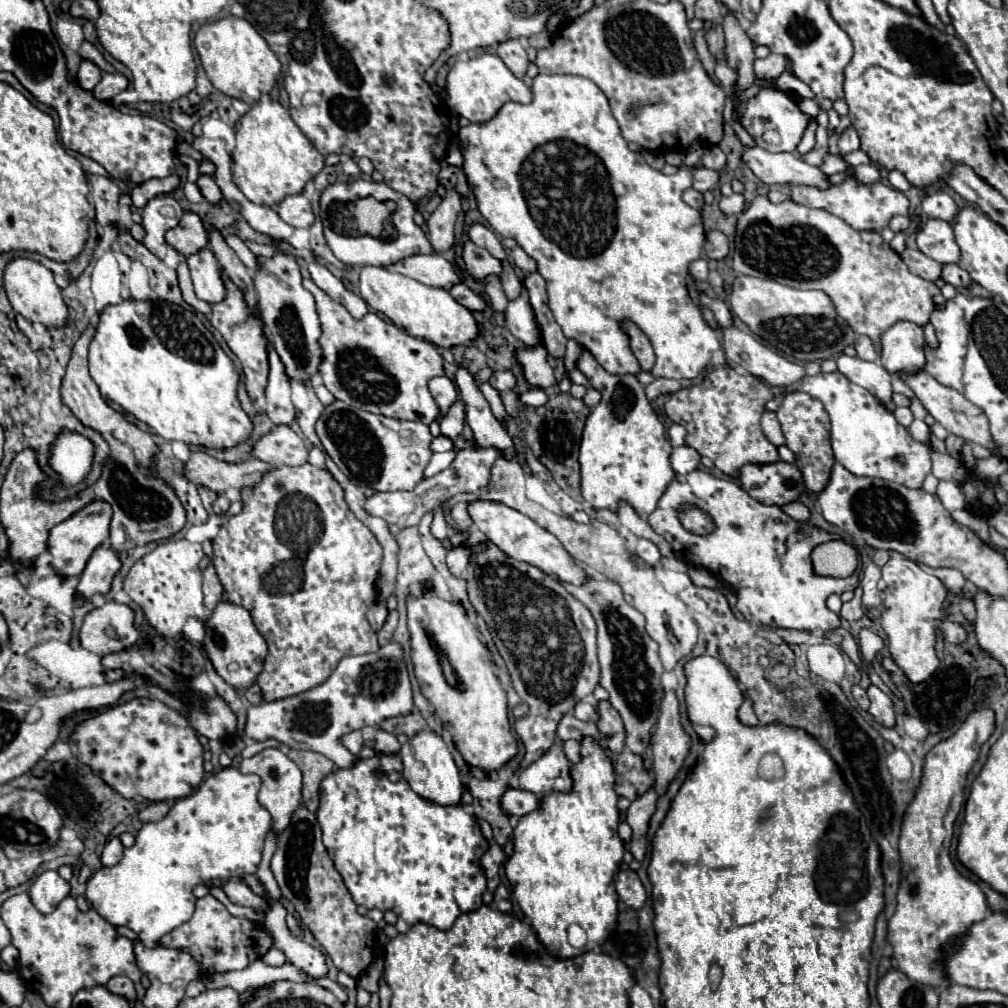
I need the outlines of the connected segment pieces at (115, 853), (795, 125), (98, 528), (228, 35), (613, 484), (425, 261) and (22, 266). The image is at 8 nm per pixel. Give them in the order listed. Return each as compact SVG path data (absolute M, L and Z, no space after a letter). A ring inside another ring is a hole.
M118 837L110 839L102 851L102 865L106 865L106 867L116 865L122 859L122 851L124 851L124 847L122 847L120 839Z
M764 87L760 89L760 93L750 99L744 107L744 113L742 113L742 127L752 135L752 139L756 141L756 145L772 151L772 153L780 153L780 151L796 151L796 145L800 143L802 139L802 133L808 125L808 115L804 115L800 109L798 109L798 103L784 91L776 91L774 87ZM766 131L774 131L778 137L774 143L768 143L762 135Z
M94 501L94 503L86 505L84 509L80 509L78 513L74 513L70 519L66 519L60 525L52 527L50 537L48 537L48 551L52 555L52 567L56 569L56 573L60 573L62 577L80 575L84 571L84 567L86 567L92 551L104 539L108 539L110 519L112 519L110 505L104 503L104 501Z
M228 15L218 21L204 23L194 35L194 47L212 85L218 91L236 97L248 105L256 103L264 93L272 89L282 67L262 35L244 17Z
M582 349L576 367L588 377L590 387L602 393L602 401L590 411L586 419L586 427L582 433L582 445L580 445L580 467L582 467L582 495L588 503L592 503L596 509L610 509L616 511L618 501L626 499L640 517L648 517L656 503L660 501L660 495L664 495L668 483L674 479L674 471L670 467L670 453L672 447L664 437L664 425L658 421L654 409L650 407L644 385L636 379L636 375L612 375L600 367L600 363L594 359L594 355L586 349Z
M440 253L410 255L398 263L388 265L386 269L392 273L402 273L406 277L412 277L424 285L444 287L444 289L450 289L454 283L460 281L454 271L454 265L446 261Z
M14 257L4 269L4 291L8 295L10 305L28 321L40 321L46 327L60 327L66 323L66 303L62 301L60 287L54 283L52 271L48 271L42 263L26 257Z

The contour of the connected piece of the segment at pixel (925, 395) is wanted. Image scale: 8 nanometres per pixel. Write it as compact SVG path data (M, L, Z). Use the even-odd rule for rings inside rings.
M916 371L916 373L900 373L902 381L914 391L914 395L920 399L920 403L926 407L926 411L938 421L942 423L950 433L966 439L968 443L978 443L978 445L984 445L988 447L992 453L998 453L994 443L992 443L992 437L990 437L990 429L988 429L988 419L986 415L976 407L972 405L962 393L958 393L956 389L952 387L944 387L942 383L938 383L932 375L928 375L926 371Z

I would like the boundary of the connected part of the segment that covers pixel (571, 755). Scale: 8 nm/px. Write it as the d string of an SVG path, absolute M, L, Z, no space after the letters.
M570 739L562 747L564 747L564 753L566 753L566 757L568 757L570 763L578 763L580 761L580 745L578 745L578 741Z

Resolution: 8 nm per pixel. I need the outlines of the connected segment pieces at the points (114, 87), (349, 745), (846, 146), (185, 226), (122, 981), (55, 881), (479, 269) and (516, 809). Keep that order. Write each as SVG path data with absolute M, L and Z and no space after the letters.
M104 73L92 93L100 101L110 101L114 95L124 91L126 87L128 87L128 79L122 73Z
M350 731L342 737L342 745L352 753L352 755L358 755L360 749L362 749L362 733L360 731Z
M848 127L840 139L838 139L838 149L840 149L840 157L842 155L848 155L850 151L856 151L860 147L860 139L856 135L856 129L854 127Z
M184 213L180 223L166 233L166 241L182 255L194 255L208 245L208 231L196 213Z
M118 975L118 977L112 977L106 987L112 991L112 993L118 993L122 997L126 997L130 1003L136 1001L136 989L134 989L134 983L132 979L128 979L126 975Z
M44 871L30 887L30 897L40 913L52 913L58 903L70 893L70 883L58 875L58 871Z
M472 241L464 243L464 251L462 251L462 259L466 263L466 271L474 277L474 281L478 283L486 283L488 275L500 275L502 271L502 263L500 259L492 257L488 251L484 251L482 247L474 245Z
M508 789L502 797L502 811L506 815L526 815L538 807L538 797L524 789Z

